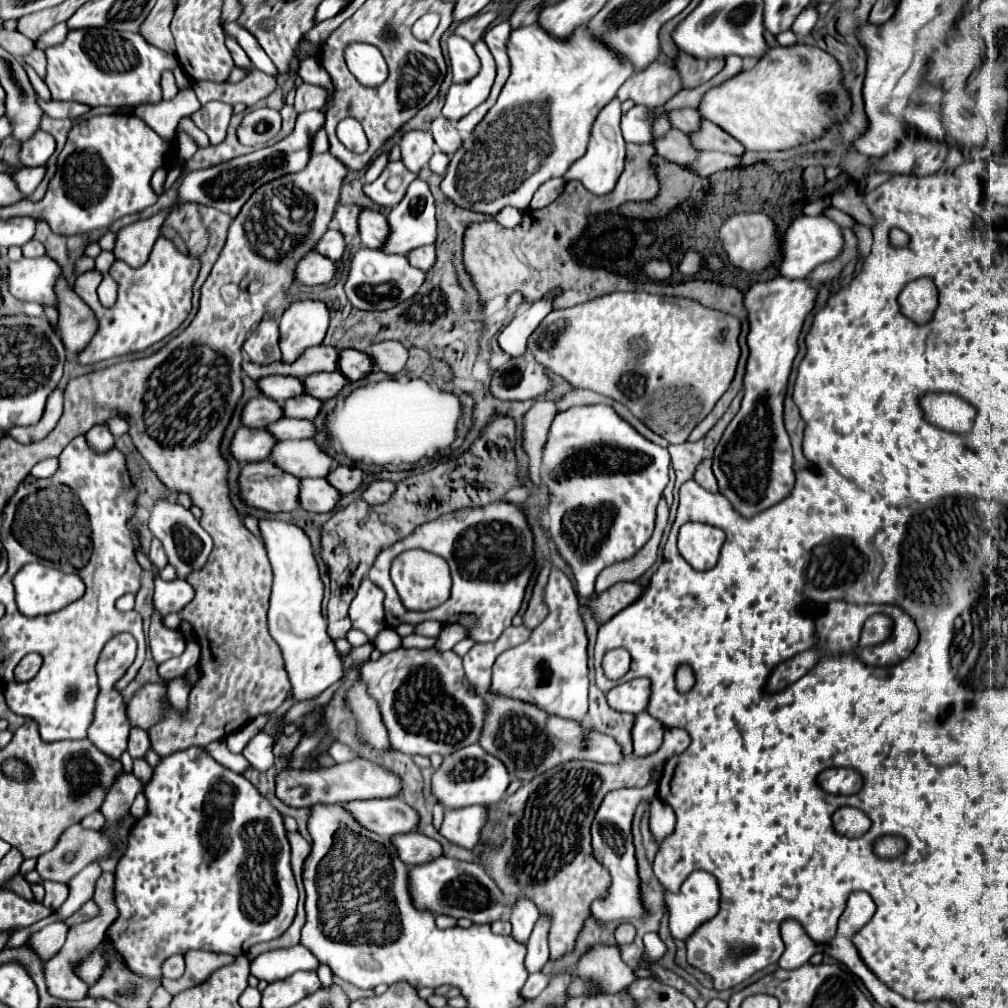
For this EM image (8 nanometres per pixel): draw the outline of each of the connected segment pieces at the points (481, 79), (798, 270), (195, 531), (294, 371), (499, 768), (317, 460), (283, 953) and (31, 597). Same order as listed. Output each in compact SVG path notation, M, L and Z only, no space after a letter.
M480 39L474 44L474 49L482 61L480 73L466 83L460 83L460 85L452 83L446 95L446 103L442 107L442 115L454 123L464 115L468 115L482 101L486 101L486 95L490 93L490 87L496 77L496 63L485 42Z
M804 215L804 217L794 219L780 239L780 245L782 245L782 261L778 265L780 277L804 279L816 265L834 259L838 251L842 251L842 243L844 239L842 239L840 227L826 215L816 215L816 217Z
M172 499L158 501L150 515L150 531L154 537L162 541L168 563L176 569L178 579L186 579L192 571L202 569L206 565L208 555L212 551L212 537L200 527L200 523L194 519L190 509L176 505Z
M316 345L316 347L308 347L294 363L274 361L270 365L258 365L258 363L244 361L242 369L254 381L268 377L268 375L290 375L290 377L304 379L306 375L312 375L312 373L338 369L338 351L334 347Z
M470 745L442 759L442 765L432 775L430 793L438 803L442 803L444 809L460 809L468 805L490 807L504 797L508 783L510 783L510 777L504 763L488 755L486 751L482 751L480 745Z
M312 439L276 443L268 459L298 479L326 477L330 469L334 469L332 457L328 457Z
M304 945L266 951L250 963L252 975L268 983L282 981L296 971L316 971L318 967L320 967L320 961Z
M26 563L14 577L14 589L16 589L16 607L26 617L46 615L60 611L68 603L80 599L84 595L84 583L78 579L78 575L66 575L58 569L40 565L40 563Z

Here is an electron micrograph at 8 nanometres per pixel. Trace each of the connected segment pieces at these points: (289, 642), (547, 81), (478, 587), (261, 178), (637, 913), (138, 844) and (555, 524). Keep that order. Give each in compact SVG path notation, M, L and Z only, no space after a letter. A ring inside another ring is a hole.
M260 521L260 531L274 571L274 585L268 609L268 631L284 653L286 671L296 701L312 699L334 685L344 673L340 655L326 633L326 619L320 607L324 585L320 581L318 565L312 555L312 545L306 533L294 523Z
M538 23L514 29L510 33L508 57L512 71L506 85L486 117L452 155L448 173L440 185L442 193L458 207L486 215L494 215L506 205L528 209L532 195L544 181L562 177L570 163L586 153L592 123L600 109L610 103L622 83L634 75L634 65L622 59L622 55L606 41L594 37L586 25L578 27L568 39L552 37Z
M498 501L486 507L472 507L472 509L458 509L450 515L442 515L434 521L416 527L408 537L396 541L394 545L386 547L372 569L368 571L368 579L378 585L386 599L386 627L394 629L402 623L418 625L426 619L436 619L442 625L460 623L466 627L466 637L482 643L482 641L496 641L500 633L512 625L512 617L518 613L524 597L524 587L534 569L534 541L532 533L526 525L526 517L518 505ZM408 549L424 549L430 553L440 555L450 565L452 575L452 593L444 605L438 605L430 611L408 611L390 581L390 565L396 555Z
M304 111L296 117L296 127L294 131L284 137L282 141L278 141L272 147L264 147L260 151L242 155L242 157L234 157L230 161L206 167L206 169L194 169L188 171L180 185L178 185L178 201L176 205L182 203L200 203L200 205L208 205L208 207L216 207L224 213L228 213L230 217L238 215L238 211L242 209L242 205L246 203L246 199L262 185L268 183L272 179L278 179L286 173L294 173L300 171L306 163L308 163L308 143L310 143L310 131L316 131L318 127L324 125L324 113L322 111Z
M644 787L644 789L616 789L610 791L602 805L596 811L596 817L592 821L592 853L598 859L602 867L608 869L612 883L608 887L608 895L602 899L594 899L592 903L592 917L606 923L612 919L628 919L628 917L644 917L646 911L640 903L640 879L636 873L636 857L634 857L634 845L632 845L632 833L630 823L634 817L634 809L640 801L648 801L650 795L656 795L656 787Z
M188 747L188 749L176 751L168 757L162 757L160 765L154 769L152 781L144 789L144 797L148 801L146 813L132 825L130 835L128 835L128 849L120 857L120 861L116 865L116 871L114 871L114 903L118 907L118 917L108 927L108 931L104 935L104 941L82 963L78 963L76 971L74 971L88 987L96 985L96 981L100 981L100 977L108 969L106 955L102 955L102 953L106 953L104 951L106 943L110 943L114 947L114 951L118 951L118 955L122 957L122 963L126 963L126 967L134 975L144 977L148 981L154 981L154 979L162 979L162 969L160 969L162 963L176 953L202 949L202 951L212 951L212 953L228 953L228 955L234 955L234 957L236 955L246 955L252 945L262 943L262 941L272 941L274 937L280 937L286 931L286 927L290 927L290 923L296 915L298 889L296 889L292 869L290 869L290 845L288 845L288 837L286 837L286 829L284 829L284 819L270 805L270 801L266 797L262 797L260 791L248 779L244 779L244 775L234 773L234 771L222 767L220 763L216 763L202 747Z
M578 405L578 407L566 409L566 411L560 411L554 417L554 421L550 425L550 431L548 431L548 441L546 441L544 451L542 451L542 481L548 487L548 499L550 499L548 509L546 509L546 513L548 513L548 531L552 535L552 541L556 545L558 555L566 561L566 565L574 573L578 597L590 597L594 593L596 577L598 577L598 573L602 569L606 569L606 567L610 567L614 563L632 559L638 553L638 549L642 549L644 543L652 537L654 519L656 519L656 505L658 505L658 501L662 497L664 487L668 485L668 469L670 469L670 453L668 453L668 449L662 449L662 447L654 445L652 441L644 439L630 423L620 419L618 413L608 405Z

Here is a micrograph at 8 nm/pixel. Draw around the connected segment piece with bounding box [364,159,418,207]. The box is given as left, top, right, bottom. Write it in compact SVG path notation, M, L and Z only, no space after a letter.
M402 159L398 161L390 161L386 165L386 169L382 171L382 175L370 183L364 185L364 193L382 207L394 207L402 201L406 187L416 179L418 175L414 175L412 171L408 171L402 163Z

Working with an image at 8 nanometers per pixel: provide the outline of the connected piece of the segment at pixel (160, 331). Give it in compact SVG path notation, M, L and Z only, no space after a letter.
M158 237L154 251L144 267L132 269L118 259L112 263L108 275L118 283L118 299L112 307L104 307L96 293L96 287L102 281L102 273L96 269L82 273L74 283L74 291L94 311L98 319L98 329L92 341L76 355L76 363L94 365L104 359L144 351L150 345L168 337L172 331L176 331L186 321L192 309L192 287L194 281L198 279L198 271L200 271L198 257L184 255L182 251L176 249L176 245L170 239Z

